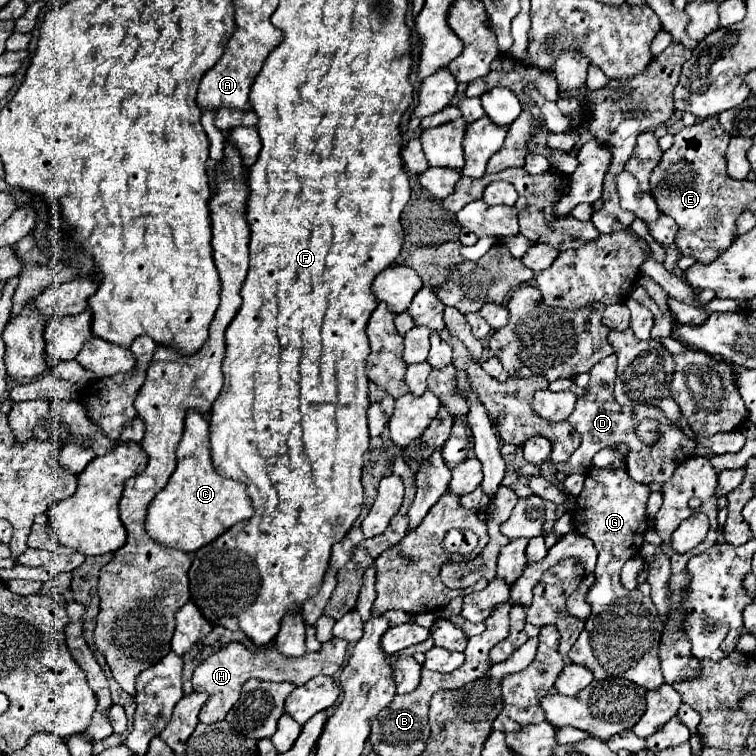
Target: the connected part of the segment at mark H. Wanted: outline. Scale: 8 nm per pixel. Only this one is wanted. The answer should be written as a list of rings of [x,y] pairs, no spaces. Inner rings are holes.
[[[332,638],[332,640],[324,642],[318,652],[306,652],[300,658],[288,658],[288,656],[280,654],[276,650],[274,642],[270,642],[266,648],[260,648],[260,650],[248,650],[246,646],[240,646],[240,642],[230,642],[228,646],[224,646],[224,650],[218,650],[216,654],[208,656],[194,670],[194,676],[192,676],[194,690],[208,694],[206,704],[200,710],[200,722],[214,724],[218,720],[224,720],[228,710],[240,698],[242,684],[248,678],[260,678],[260,680],[272,680],[272,682],[284,682],[286,680],[286,682],[300,686],[318,674],[334,676],[344,666],[346,652],[348,652],[348,642],[340,640],[340,638]]]

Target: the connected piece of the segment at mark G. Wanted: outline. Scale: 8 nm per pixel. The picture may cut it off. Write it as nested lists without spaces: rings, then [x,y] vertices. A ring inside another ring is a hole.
[[[626,466],[614,468],[590,468],[584,488],[576,498],[572,510],[572,526],[578,534],[590,538],[598,550],[598,564],[594,570],[596,582],[586,594],[586,602],[592,608],[586,626],[570,648],[568,658],[574,664],[586,666],[592,670],[594,678],[626,678],[646,690],[658,688],[664,680],[660,674],[658,646],[664,630],[664,622],[656,614],[656,606],[650,596],[644,596],[638,588],[626,590],[620,582],[622,566],[640,552],[644,542],[644,532],[648,528],[646,518],[646,500],[650,488],[632,480],[626,472]]]

